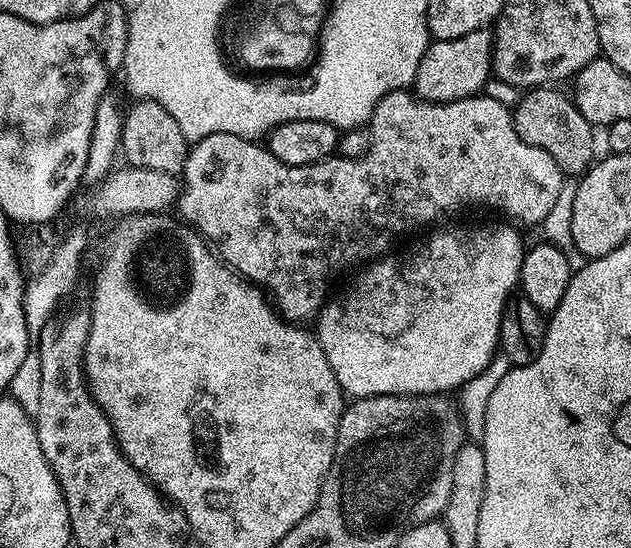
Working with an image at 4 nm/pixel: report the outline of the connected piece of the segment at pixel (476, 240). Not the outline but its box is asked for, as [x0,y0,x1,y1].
[317,221,525,399]

